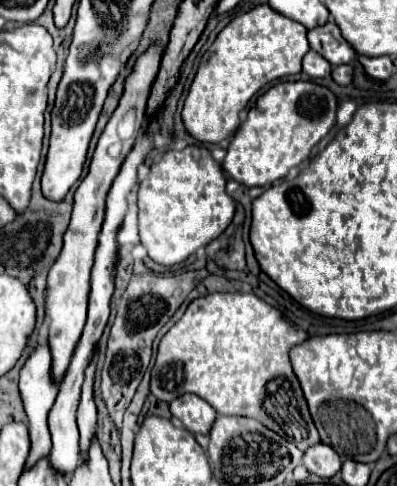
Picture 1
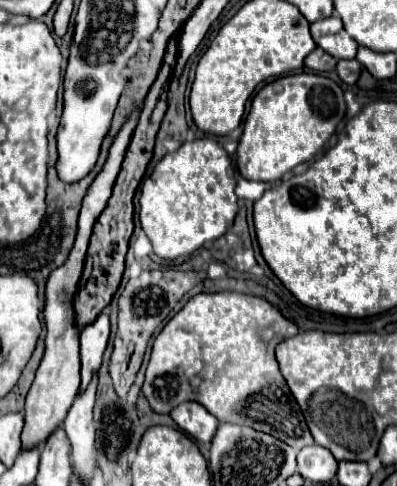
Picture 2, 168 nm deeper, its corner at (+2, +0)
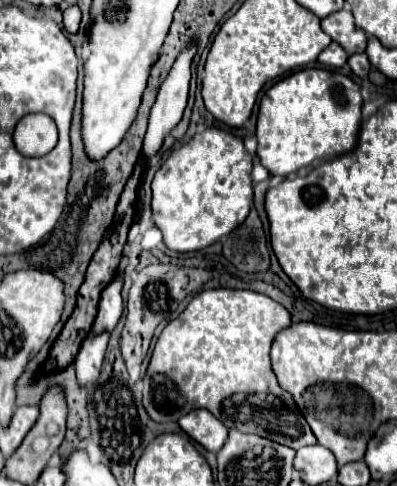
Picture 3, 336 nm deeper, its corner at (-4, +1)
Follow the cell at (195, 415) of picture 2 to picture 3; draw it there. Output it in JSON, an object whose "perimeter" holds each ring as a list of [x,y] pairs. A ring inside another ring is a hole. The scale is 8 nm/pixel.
{"perimeter":[[[194,409],[178,423],[184,433],[188,433],[196,443],[200,443],[206,451],[212,453],[218,453],[228,439],[228,429],[206,409]]]}

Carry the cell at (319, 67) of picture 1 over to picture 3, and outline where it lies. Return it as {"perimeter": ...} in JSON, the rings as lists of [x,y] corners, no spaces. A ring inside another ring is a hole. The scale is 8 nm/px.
{"perimeter":[[[332,41],[332,43],[322,51],[322,55],[318,57],[318,61],[320,61],[322,65],[326,65],[326,67],[336,69],[336,67],[342,67],[342,65],[348,61],[348,53],[346,53],[338,43]]]}

